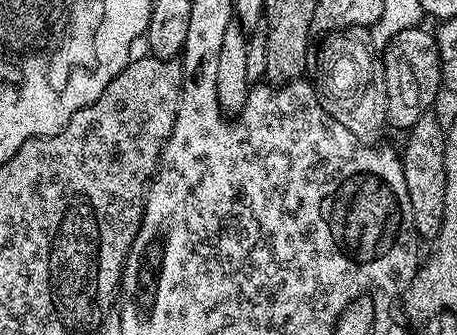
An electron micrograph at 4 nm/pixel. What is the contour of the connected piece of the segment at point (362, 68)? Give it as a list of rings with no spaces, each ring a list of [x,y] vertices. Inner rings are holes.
[[[352,26],[352,27],[345,27],[343,29],[337,29],[326,36],[319,42],[319,45],[317,46],[315,55],[314,55],[314,62],[316,61],[316,67],[312,69],[312,75],[314,71],[314,77],[312,76],[312,83],[316,89],[316,93],[319,97],[319,101],[326,109],[326,111],[329,113],[330,116],[333,117],[334,120],[340,121],[342,125],[346,129],[348,129],[357,139],[361,140],[363,143],[369,143],[373,144],[374,142],[377,142],[376,140],[382,129],[387,126],[387,81],[384,77],[384,67],[383,67],[383,61],[381,58],[381,54],[378,52],[378,47],[376,44],[376,41],[373,37],[373,34],[371,33],[371,30],[364,26]]]

